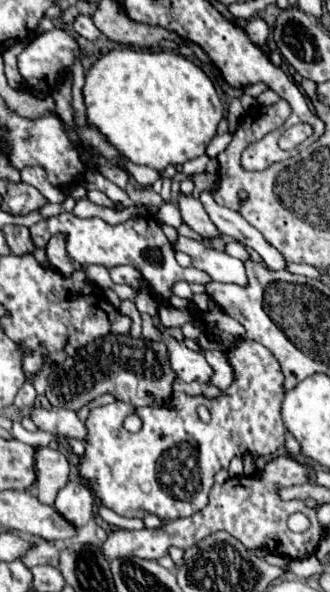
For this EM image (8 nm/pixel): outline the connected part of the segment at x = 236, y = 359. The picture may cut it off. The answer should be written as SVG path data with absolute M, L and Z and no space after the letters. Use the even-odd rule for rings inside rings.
M243 340L237 348L231 348L227 356L235 368L235 382L223 392L223 396L215 400L207 400L203 396L187 396L179 392L175 394L173 408L135 408L125 402L113 402L89 412L85 420L85 454L79 456L77 474L105 508L125 518L145 518L145 514L155 514L165 522L181 516L191 516L207 506L213 476L221 468L227 468L233 456L243 456L243 452L251 452L257 458L273 454L283 446L285 424L281 420L281 400L285 392L279 362L265 346L253 340ZM197 406L207 406L211 414L209 422L201 422ZM131 414L137 414L141 418L141 430L135 434L131 434L123 426L125 418Z

